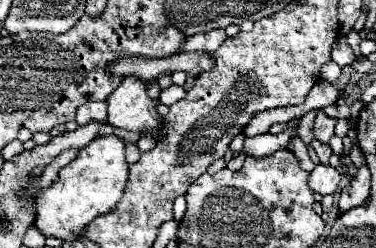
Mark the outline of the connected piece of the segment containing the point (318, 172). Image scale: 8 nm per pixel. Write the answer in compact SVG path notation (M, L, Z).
M316 165L308 177L310 189L320 195L334 193L338 189L338 183L340 183L340 173L332 165Z

